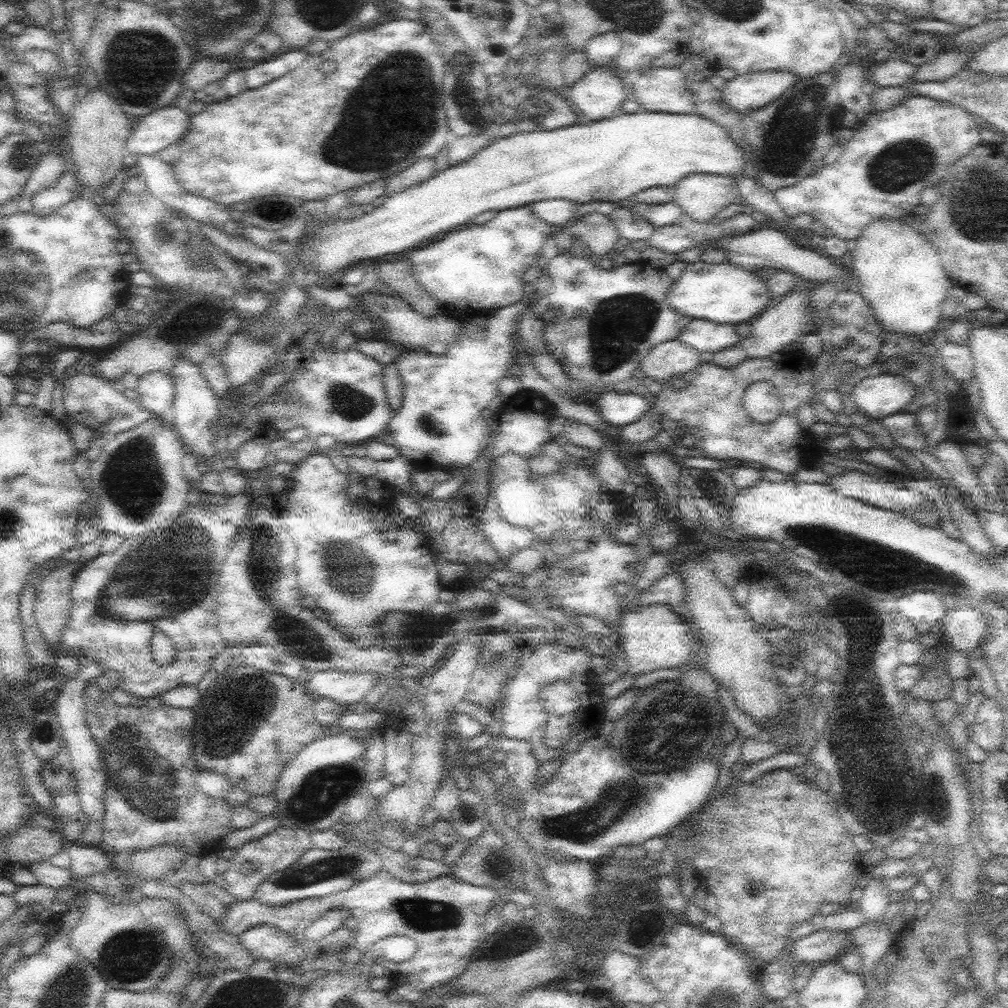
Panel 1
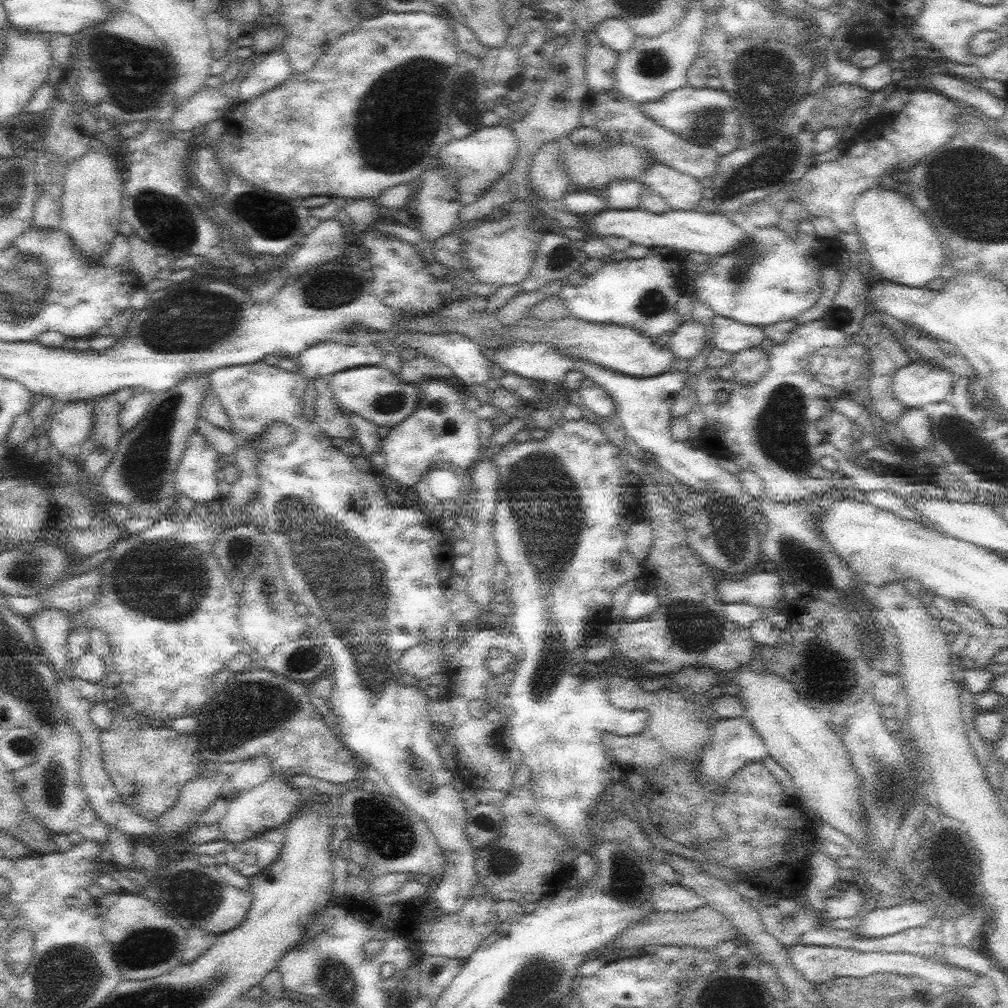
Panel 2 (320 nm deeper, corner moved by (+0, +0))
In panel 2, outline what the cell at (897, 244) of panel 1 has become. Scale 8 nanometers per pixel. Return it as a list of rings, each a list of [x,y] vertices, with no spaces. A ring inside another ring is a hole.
[[[876,185],[863,192],[856,200],[853,208],[856,233],[860,236],[863,248],[870,256],[870,265],[876,276],[896,284],[912,288],[926,287],[932,280],[942,276],[942,269],[946,260],[944,246],[938,240],[938,234],[930,220],[920,212],[914,200],[897,189]]]

